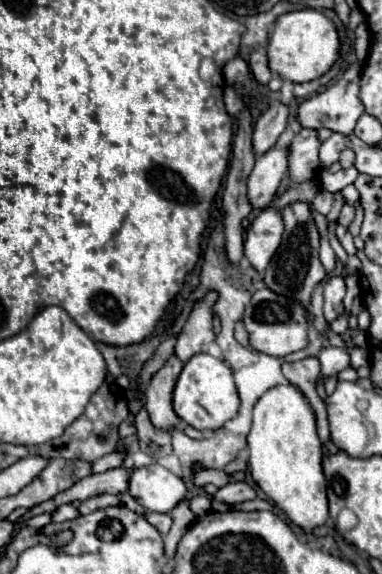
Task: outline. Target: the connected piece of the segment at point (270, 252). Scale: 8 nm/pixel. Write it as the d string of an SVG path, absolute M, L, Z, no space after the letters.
M266 207L260 215L252 221L246 241L244 241L244 255L254 265L256 271L264 271L270 259L274 257L280 239L284 233L284 221L276 207Z

